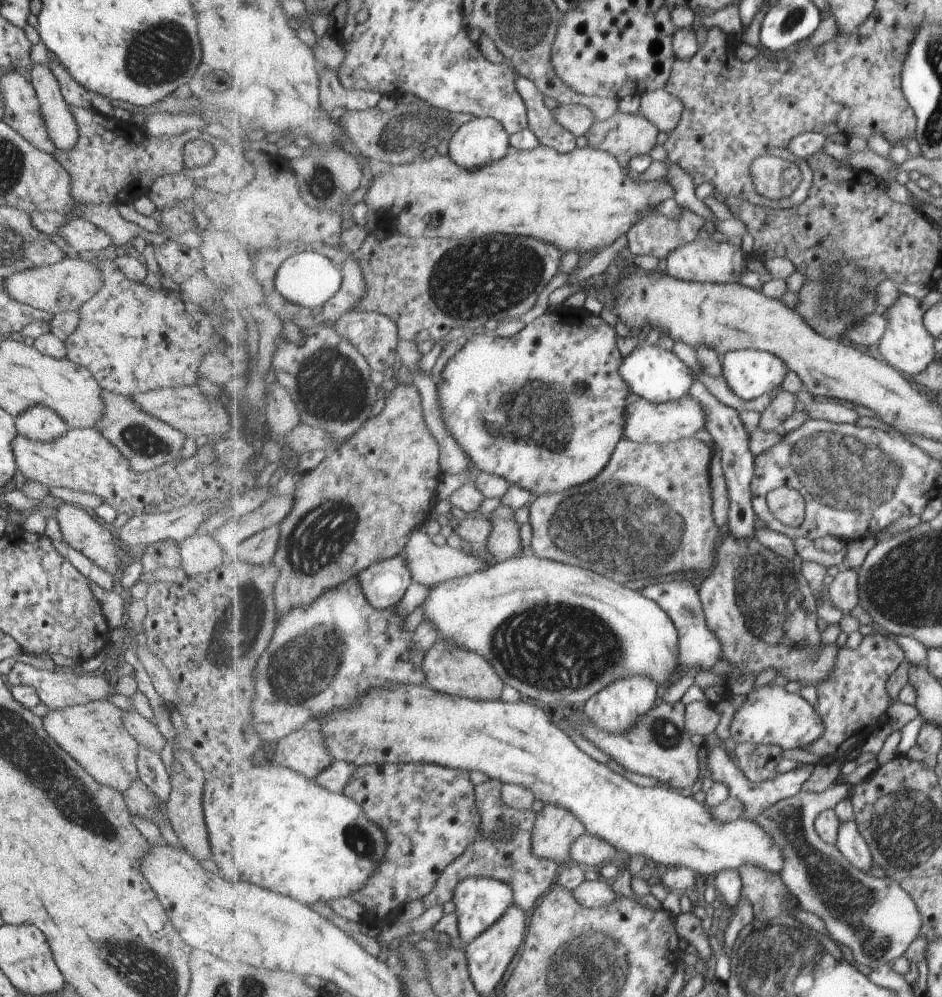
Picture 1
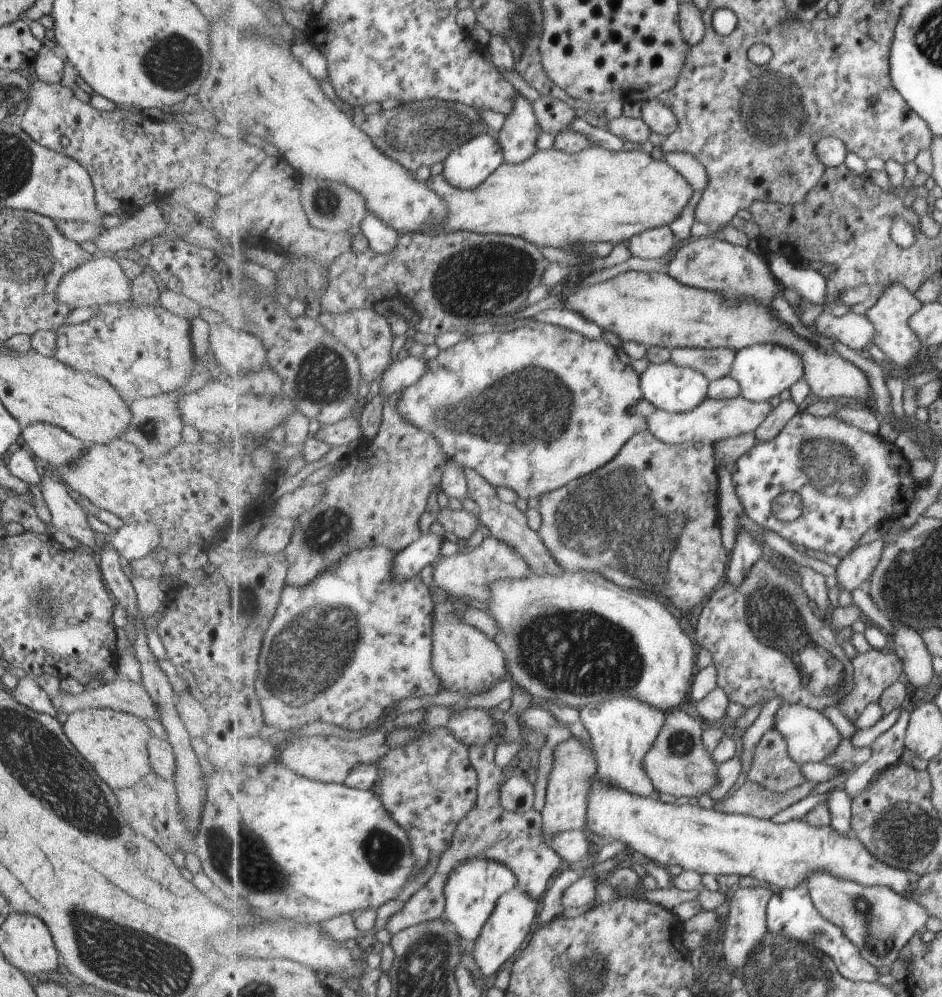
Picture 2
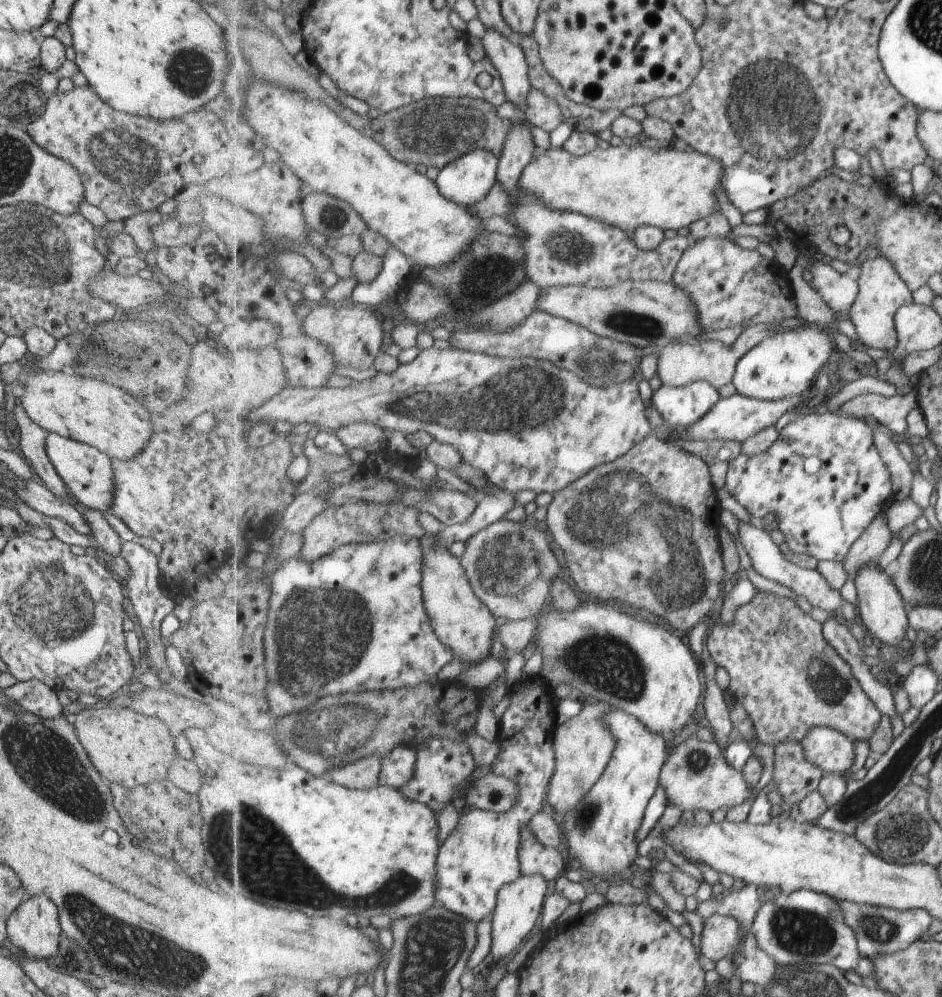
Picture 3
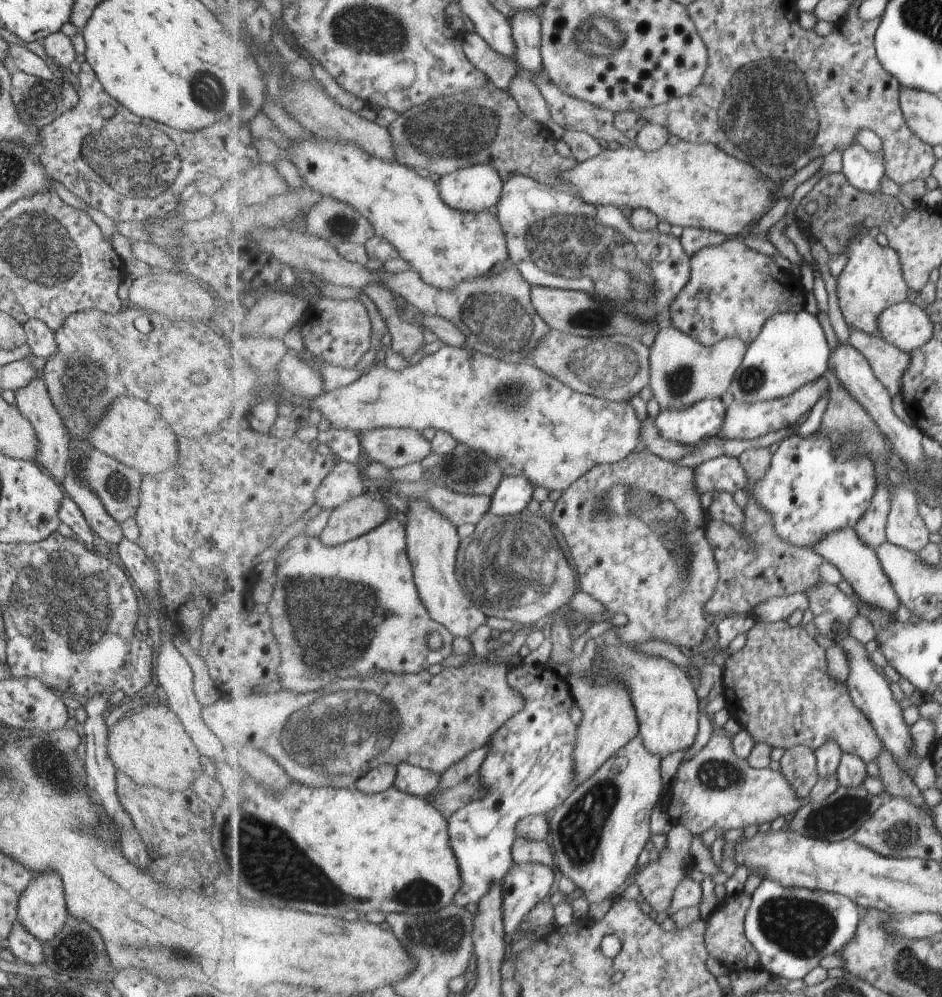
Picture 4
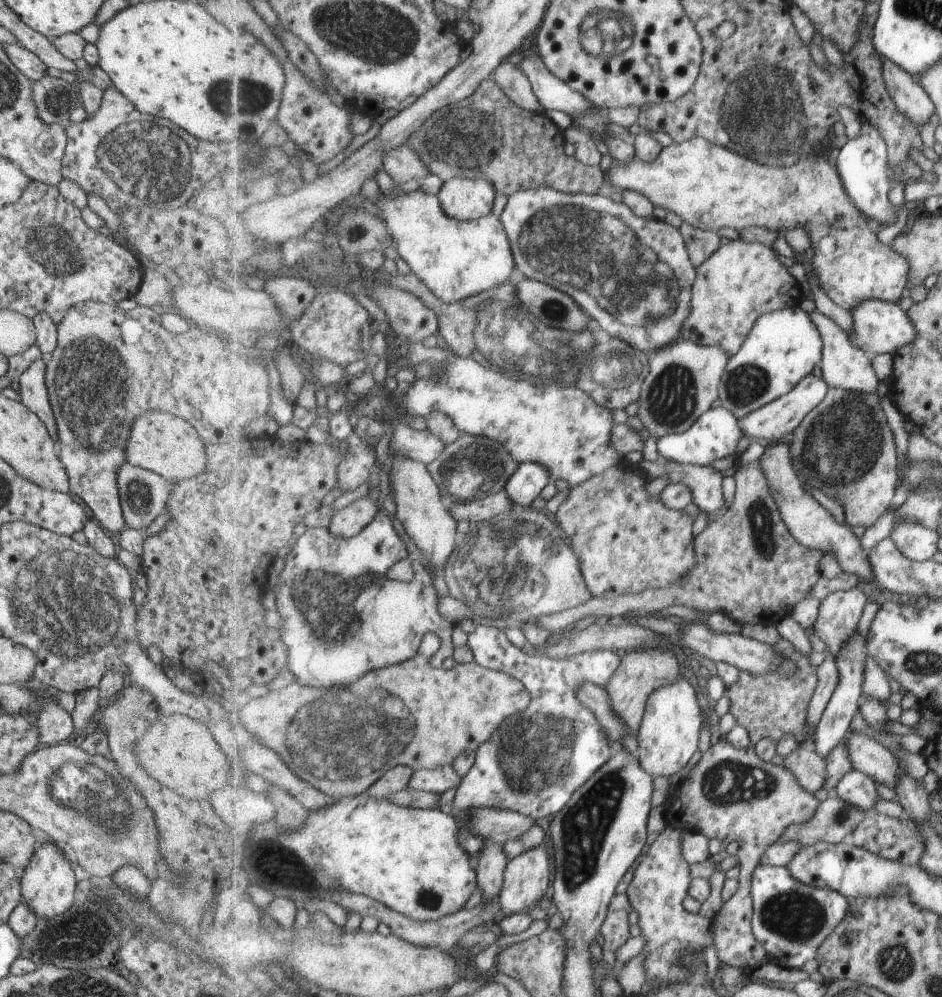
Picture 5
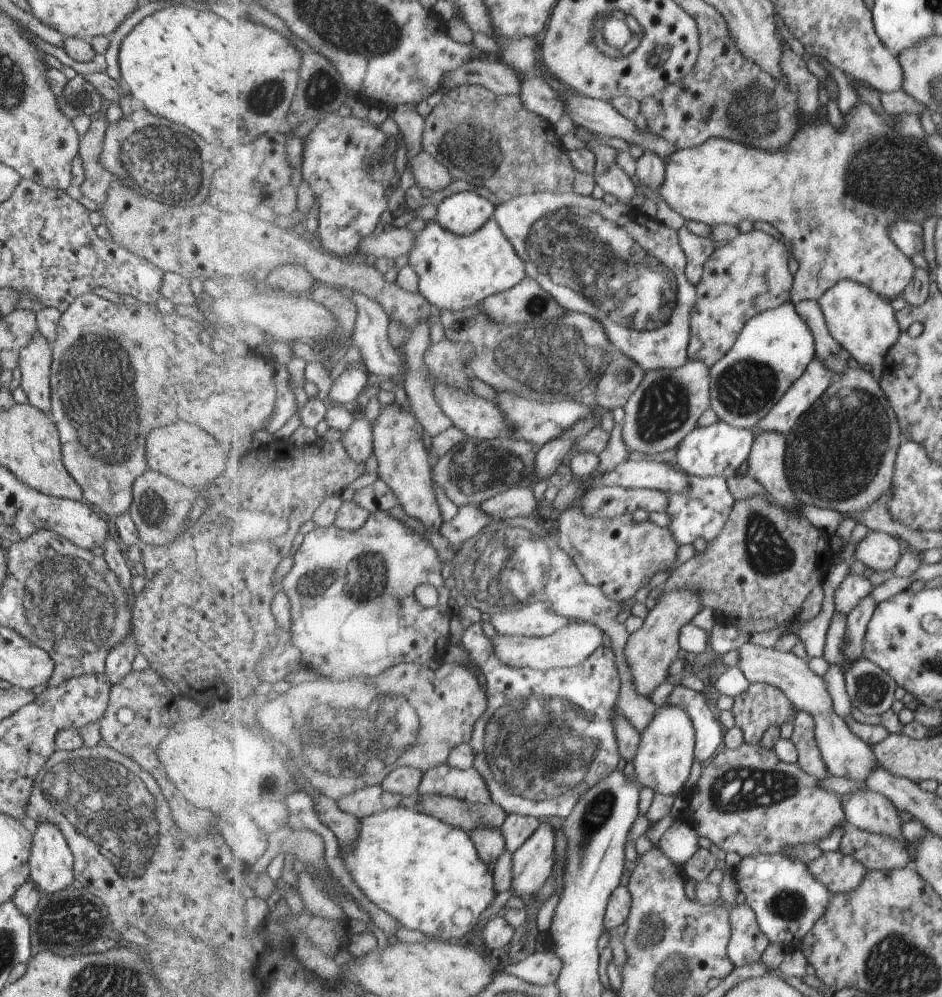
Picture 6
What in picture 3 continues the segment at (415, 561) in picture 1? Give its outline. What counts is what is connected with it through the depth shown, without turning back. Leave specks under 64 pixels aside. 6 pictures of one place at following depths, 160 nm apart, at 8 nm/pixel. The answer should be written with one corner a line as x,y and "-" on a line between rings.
506,518
502,519
501,521
495,522
494,524
491,524
487,529
484,529
482,532
479,532
478,534
475,534
474,537
470,539
469,542
466,543
466,550
463,556
460,558
462,562
462,566
466,568
467,575
470,578
470,583
474,587
475,594
478,595
478,598
482,600
483,603
487,604
487,607
490,608
491,612
493,612
494,616
497,616
499,618
505,618
505,619
528,619
528,618
536,618
537,614
540,614
542,611
547,611
551,608
552,598
551,598
551,592
553,590
552,587
555,586
555,580
559,579
559,574
563,574
563,562
559,562
559,554
555,554
555,546
551,546
551,536
552,534
548,532
547,528
544,528
544,522
535,522
533,519
529,519
528,522
525,522
525,524
519,524
517,522
512,522
511,520
508,520

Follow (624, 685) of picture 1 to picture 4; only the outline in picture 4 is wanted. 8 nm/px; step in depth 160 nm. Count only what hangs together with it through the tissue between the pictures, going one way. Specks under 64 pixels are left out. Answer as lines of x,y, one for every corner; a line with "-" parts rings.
637,734
593,778
585,780
552,817
550,833
558,871
583,890
588,904
612,901
637,868
637,860
652,836
651,820
663,790
662,759

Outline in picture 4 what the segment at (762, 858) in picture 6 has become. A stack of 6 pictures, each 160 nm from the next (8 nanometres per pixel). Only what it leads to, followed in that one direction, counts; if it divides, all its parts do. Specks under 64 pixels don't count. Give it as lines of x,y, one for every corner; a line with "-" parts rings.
767,878
755,890
752,896
751,909
746,917
746,934
760,955
761,969
767,970
771,976
778,976
795,981
804,979
813,968
820,965
821,960
833,954
841,954
846,946
855,940
861,920
857,904
843,894
832,891
797,889
781,886
777,880

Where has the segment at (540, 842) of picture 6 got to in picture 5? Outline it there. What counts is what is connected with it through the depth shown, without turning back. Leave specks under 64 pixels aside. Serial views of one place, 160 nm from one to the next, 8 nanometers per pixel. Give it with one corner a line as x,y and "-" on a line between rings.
544,843
508,862
500,894
505,916
544,902
552,882
549,868
551,864

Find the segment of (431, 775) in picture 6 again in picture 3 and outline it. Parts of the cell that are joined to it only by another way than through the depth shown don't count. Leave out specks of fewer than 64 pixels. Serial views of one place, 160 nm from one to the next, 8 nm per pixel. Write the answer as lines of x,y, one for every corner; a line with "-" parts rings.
399,746
382,761
383,769
379,776
380,786
401,789
415,774
417,751
415,748
408,746

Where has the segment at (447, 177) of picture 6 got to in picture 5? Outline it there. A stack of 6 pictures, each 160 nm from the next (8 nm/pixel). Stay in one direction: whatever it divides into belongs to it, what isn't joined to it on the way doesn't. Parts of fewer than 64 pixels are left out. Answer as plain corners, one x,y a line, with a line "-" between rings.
407,144
393,148
383,158
383,170
391,177
393,184
400,187
409,180
422,182
429,174
433,174
423,158

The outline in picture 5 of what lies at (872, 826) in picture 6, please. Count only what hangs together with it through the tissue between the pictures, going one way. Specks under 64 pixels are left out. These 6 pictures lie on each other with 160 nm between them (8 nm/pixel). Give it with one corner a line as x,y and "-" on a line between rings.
849,770
836,788
837,795
852,806
861,808
863,812
875,812
875,804
879,800
875,780
861,770

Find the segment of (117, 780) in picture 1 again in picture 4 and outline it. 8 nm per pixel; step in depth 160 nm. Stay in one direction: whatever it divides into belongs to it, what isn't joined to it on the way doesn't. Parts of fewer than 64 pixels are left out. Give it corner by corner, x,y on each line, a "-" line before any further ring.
148,706
121,716
115,724
107,727
105,748
115,771
123,772
139,786
181,792
189,788
201,770
199,752
181,722
167,708

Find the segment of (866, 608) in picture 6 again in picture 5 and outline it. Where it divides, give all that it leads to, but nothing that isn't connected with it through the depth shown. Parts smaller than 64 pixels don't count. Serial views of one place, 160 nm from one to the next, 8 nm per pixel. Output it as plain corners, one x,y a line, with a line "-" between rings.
857,628
857,634
851,636
851,642
845,644
845,648
841,650
839,658
837,658
837,666
841,670
841,680
839,680
839,686
833,698
829,702
825,713
823,714
815,740
813,742
816,747
816,752
824,759
831,754
839,742
843,742
851,728
851,721
855,715
858,714
860,701
862,700
863,684
865,681
865,662
867,662
868,648
865,638
859,634

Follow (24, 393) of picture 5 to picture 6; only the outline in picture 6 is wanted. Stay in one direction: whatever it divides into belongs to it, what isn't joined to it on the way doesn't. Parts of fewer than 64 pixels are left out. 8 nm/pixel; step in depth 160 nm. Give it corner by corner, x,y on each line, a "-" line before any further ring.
35,330
30,336
29,342
17,351
20,372
18,386
27,396
27,404
48,415
50,410
50,347
46,338
39,331

